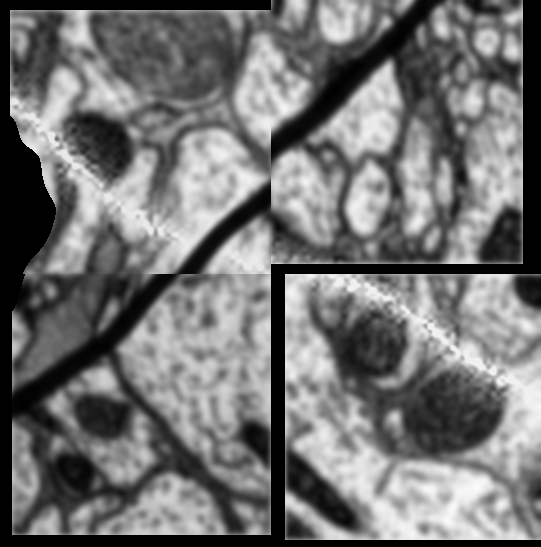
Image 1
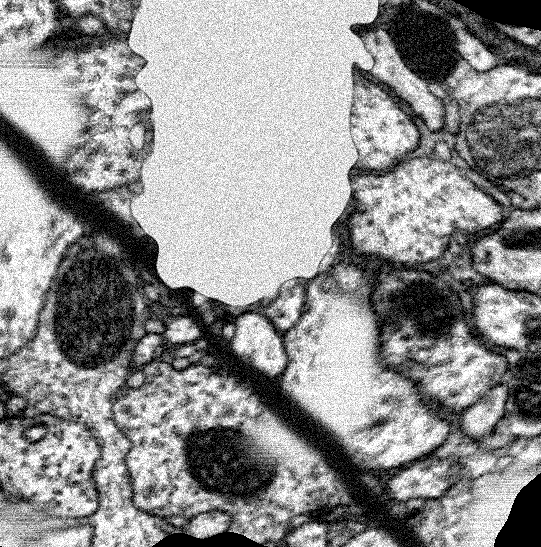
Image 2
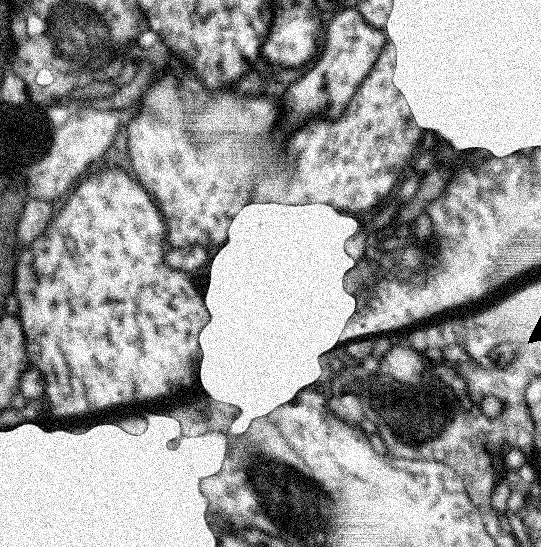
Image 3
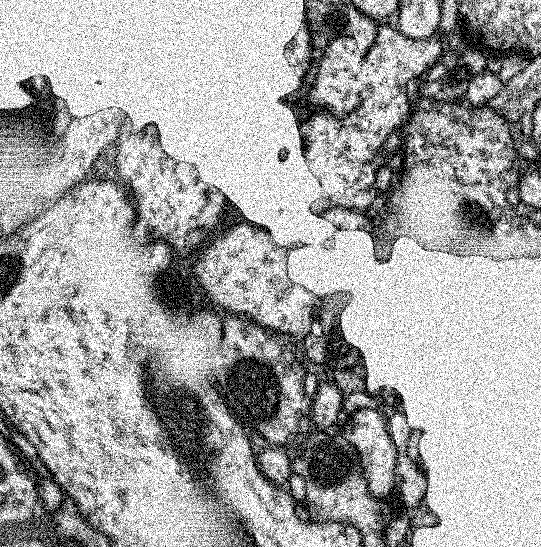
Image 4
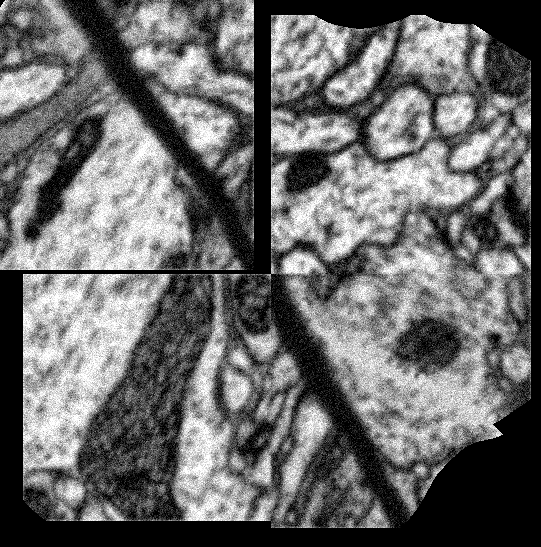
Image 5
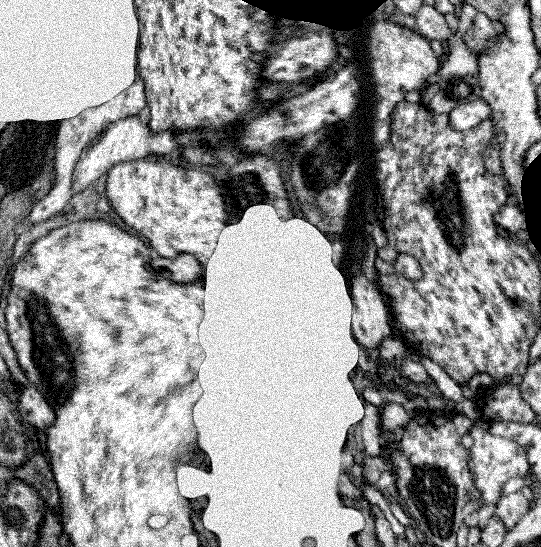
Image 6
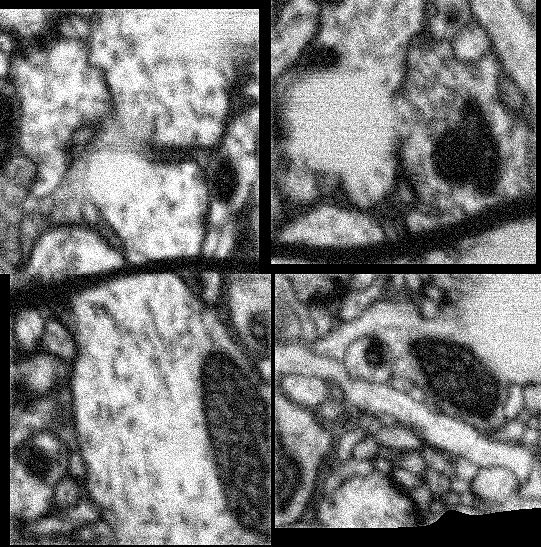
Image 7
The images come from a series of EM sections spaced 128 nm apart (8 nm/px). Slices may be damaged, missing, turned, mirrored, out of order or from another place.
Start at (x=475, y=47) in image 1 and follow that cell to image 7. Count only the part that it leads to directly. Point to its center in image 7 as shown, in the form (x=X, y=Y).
(x=471, y=43)

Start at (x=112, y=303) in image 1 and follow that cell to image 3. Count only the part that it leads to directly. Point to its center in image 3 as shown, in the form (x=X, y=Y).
(x=12, y=362)

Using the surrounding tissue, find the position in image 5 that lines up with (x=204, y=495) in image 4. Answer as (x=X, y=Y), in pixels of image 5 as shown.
(x=146, y=386)

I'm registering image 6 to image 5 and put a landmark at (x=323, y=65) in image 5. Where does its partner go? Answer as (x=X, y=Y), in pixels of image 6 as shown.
(x=239, y=64)

